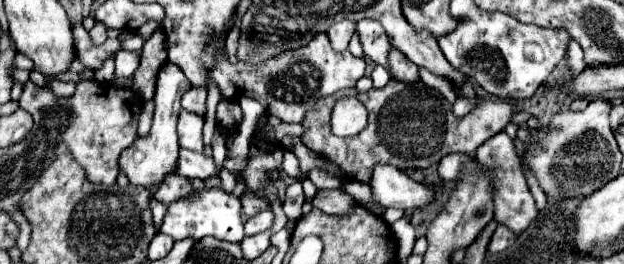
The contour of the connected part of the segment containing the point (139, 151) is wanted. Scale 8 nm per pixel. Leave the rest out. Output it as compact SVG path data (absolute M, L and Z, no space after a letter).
M170 60L160 68L158 78L156 78L156 92L154 92L154 122L152 130L146 138L138 138L134 146L126 148L120 154L118 168L126 172L130 184L134 186L150 186L150 184L160 184L166 174L174 172L176 168L176 156L178 156L178 134L176 134L176 120L180 114L180 98L182 94L190 88L188 78L184 72L172 64Z

